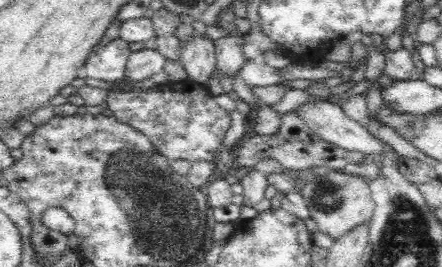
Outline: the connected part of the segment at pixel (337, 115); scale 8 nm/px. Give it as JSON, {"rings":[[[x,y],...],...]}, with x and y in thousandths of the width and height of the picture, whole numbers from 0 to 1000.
{"rings":[[[747,382],[699,390],[670,416],[686,431],[686,446],[724,502],[729,521],[771,558],[812,566],[835,592],[842,581],[860,581],[864,592],[869,581],[873,539],[785,438],[765,390]]]}

